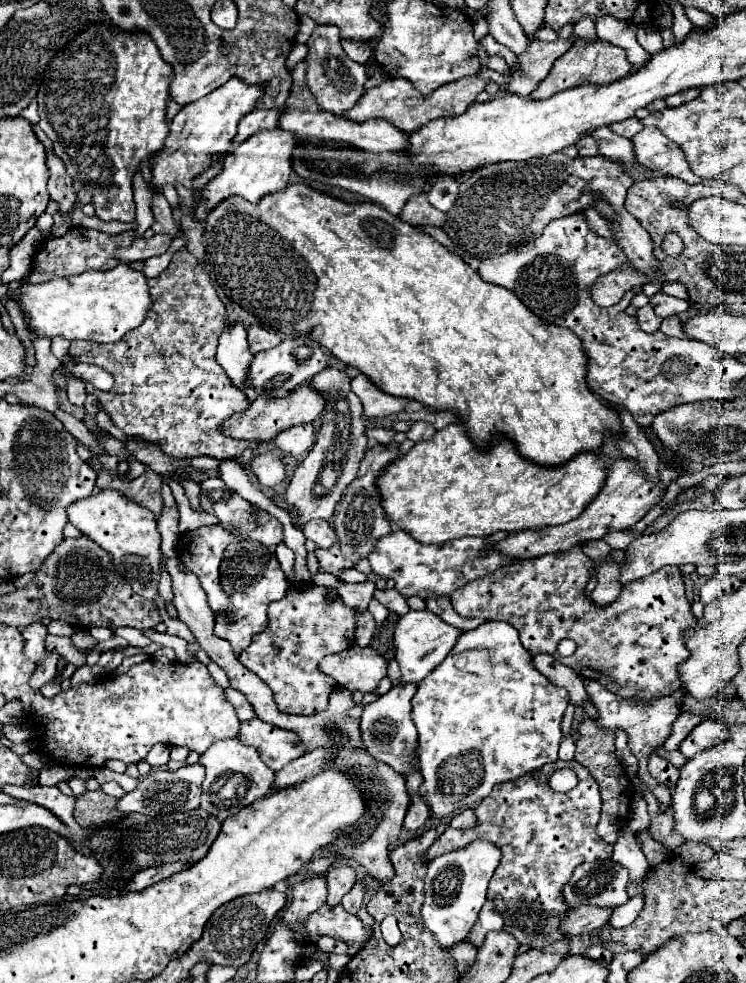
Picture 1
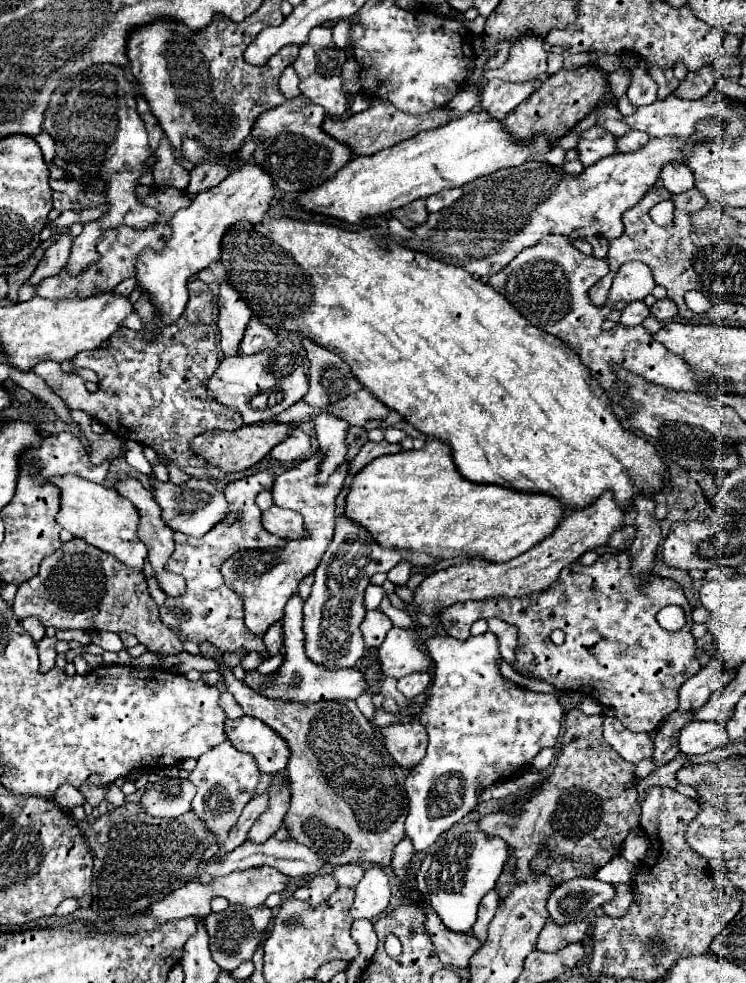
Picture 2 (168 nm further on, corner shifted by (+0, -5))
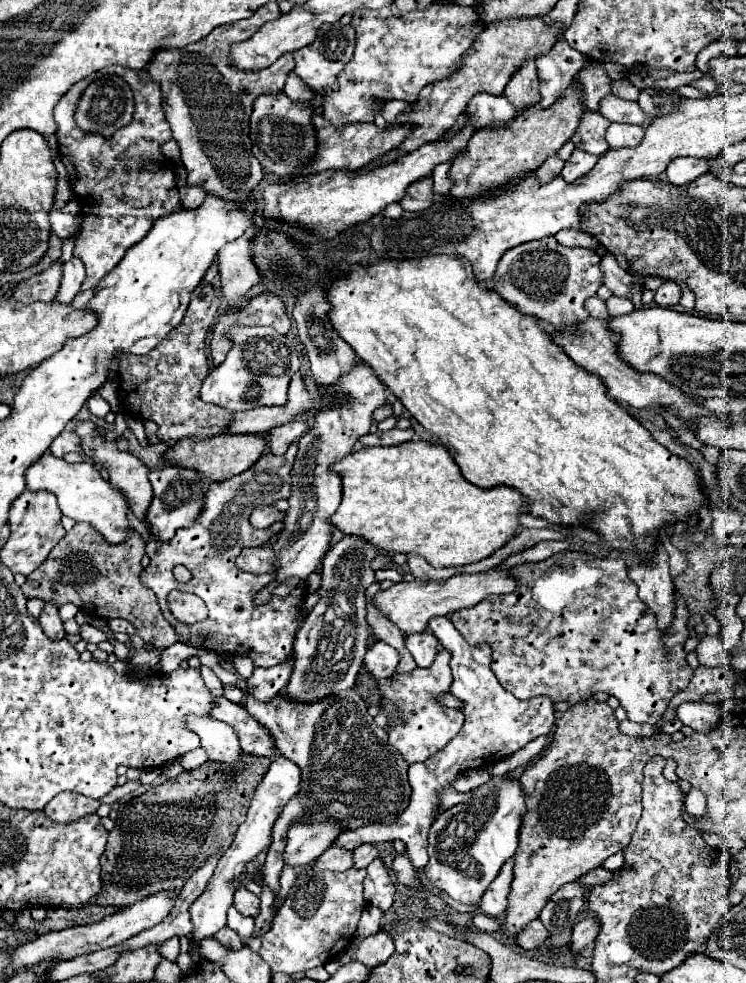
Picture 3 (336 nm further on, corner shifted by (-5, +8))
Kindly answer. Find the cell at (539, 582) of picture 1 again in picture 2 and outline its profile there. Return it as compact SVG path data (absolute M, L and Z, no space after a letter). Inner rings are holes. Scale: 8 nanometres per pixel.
M621 551L605 553L589 567L571 563L553 585L539 593L455 603L443 611L441 623L451 637L461 641L469 639L469 629L477 619L499 617L517 625L517 671L545 679L561 691L577 691L601 705L613 707L617 719L629 731L651 733L663 717L677 709L679 687L701 669L695 655L697 643L691 635L691 611L685 611L685 627L671 633L655 619L665 605L691 609L677 581L655 573L645 577L633 575L631 555ZM555 629L565 633L563 645L551 641Z

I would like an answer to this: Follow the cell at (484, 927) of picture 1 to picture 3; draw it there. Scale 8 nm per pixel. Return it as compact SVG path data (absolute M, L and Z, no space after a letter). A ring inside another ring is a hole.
M510 858L498 878L494 878L494 882L488 886L488 890L484 892L482 896L482 902L480 902L480 908L482 912L486 912L486 916L492 916L492 918L500 918L506 908L508 908L508 894L510 894L510 884L512 884L512 878L514 878L514 872L512 872L512 866L514 866L514 858Z

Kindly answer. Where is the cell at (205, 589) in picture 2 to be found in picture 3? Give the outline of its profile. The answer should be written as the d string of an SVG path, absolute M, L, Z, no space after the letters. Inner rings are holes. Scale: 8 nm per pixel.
M294 442L284 456L262 454L262 458L248 468L246 472L226 480L210 484L204 506L190 528L176 530L176 536L170 542L154 542L146 544L146 554L150 556L150 566L142 570L140 582L150 588L160 604L162 616L172 624L178 634L178 642L194 648L214 650L218 654L234 654L234 656L250 656L254 666L270 668L282 664L292 654L292 642L300 628L300 616L304 614L304 602L308 594L308 582L298 578L288 578L284 584L280 582L274 588L274 594L268 604L254 606L256 594L274 582L274 570L268 574L248 574L236 568L234 560L242 552L242 548L264 546L272 538L272 528L258 530L250 526L250 510L260 504L274 504L280 496L290 496L292 480L290 470L294 458L298 454L298 444ZM184 564L194 578L188 584L178 584L172 576L174 566ZM170 590L184 590L200 596L208 606L208 618L186 626L178 622L168 610L166 596Z

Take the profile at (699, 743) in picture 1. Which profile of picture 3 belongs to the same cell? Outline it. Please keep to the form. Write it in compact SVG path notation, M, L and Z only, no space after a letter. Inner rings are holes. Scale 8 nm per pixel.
M684 702L678 706L676 716L684 726L708 734L710 730L714 730L714 726L718 726L722 710L720 706L706 706L704 702Z

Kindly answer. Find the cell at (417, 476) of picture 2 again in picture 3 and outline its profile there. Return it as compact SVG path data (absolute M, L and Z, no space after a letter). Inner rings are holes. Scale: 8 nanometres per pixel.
M418 440L406 442L402 446L364 448L334 462L330 470L342 478L342 502L330 518L334 528L342 530L346 536L364 538L374 548L384 552L422 556L434 568L466 566L488 558L520 532L518 516L528 510L526 498L514 488L498 486L482 490L474 484L468 484L466 478L462 478L460 468L452 460L450 452L438 442L426 444Z

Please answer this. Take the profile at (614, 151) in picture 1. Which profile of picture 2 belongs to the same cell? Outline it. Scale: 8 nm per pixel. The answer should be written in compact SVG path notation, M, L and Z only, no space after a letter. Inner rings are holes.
M599 125L587 129L581 133L581 141L577 145L579 149L579 159L585 167L597 163L599 159L607 157L607 155L615 155L617 153L617 145L615 145L615 135L611 135L609 131L601 129Z

